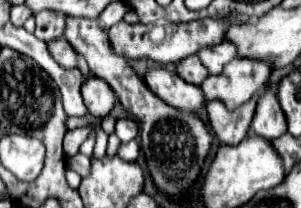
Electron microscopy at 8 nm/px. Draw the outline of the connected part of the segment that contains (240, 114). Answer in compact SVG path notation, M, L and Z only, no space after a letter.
M260 94L252 96L246 104L242 104L240 108L234 108L234 110L228 110L222 100L208 102L206 110L208 110L210 126L224 144L238 144L246 138L258 98L260 98Z

